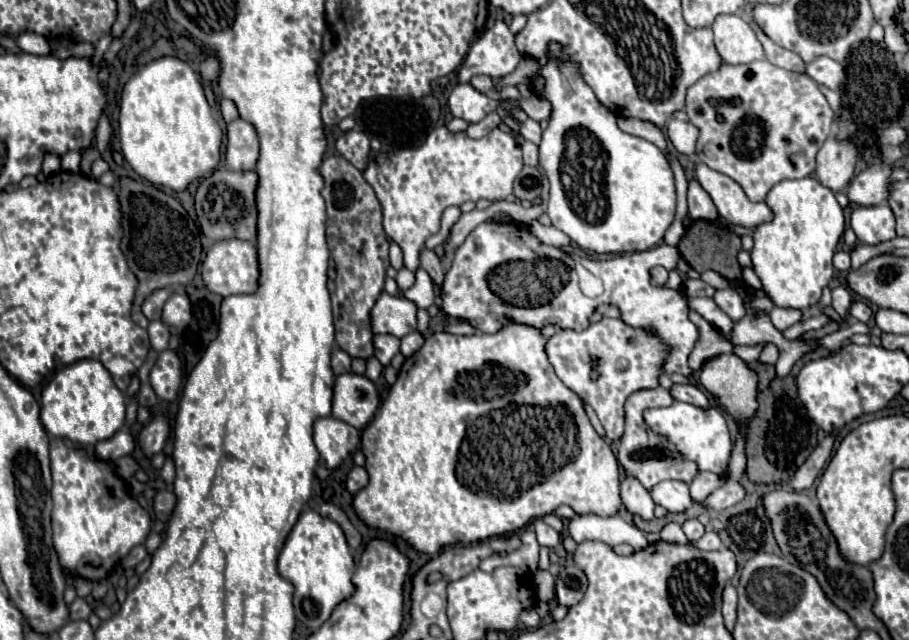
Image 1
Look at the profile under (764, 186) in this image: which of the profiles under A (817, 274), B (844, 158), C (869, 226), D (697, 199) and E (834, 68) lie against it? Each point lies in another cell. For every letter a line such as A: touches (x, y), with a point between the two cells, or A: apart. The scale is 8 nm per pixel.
A: touches (784, 179)
B: touches (817, 152)
C: apart
D: apart
E: touches (811, 78)

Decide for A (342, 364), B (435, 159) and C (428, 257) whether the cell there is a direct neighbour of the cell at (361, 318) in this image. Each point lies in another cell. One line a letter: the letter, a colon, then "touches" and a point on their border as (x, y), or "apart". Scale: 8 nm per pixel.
A: touches (344, 351)
B: touches (379, 202)
C: apart

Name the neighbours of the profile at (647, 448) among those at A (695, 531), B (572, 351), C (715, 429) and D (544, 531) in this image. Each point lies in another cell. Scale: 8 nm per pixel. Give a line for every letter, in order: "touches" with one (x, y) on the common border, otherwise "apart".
A: apart
B: touches (625, 402)
C: touches (666, 437)
D: apart

